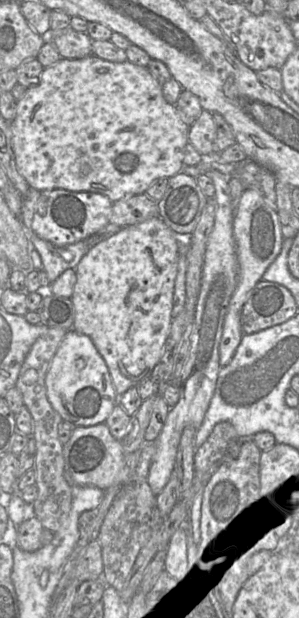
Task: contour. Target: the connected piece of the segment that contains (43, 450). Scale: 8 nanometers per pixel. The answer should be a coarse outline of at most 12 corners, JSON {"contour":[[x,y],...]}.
{"contour":[[67,330],[32,345],[16,387],[34,426],[35,517],[57,532],[72,489],[45,378]]}

